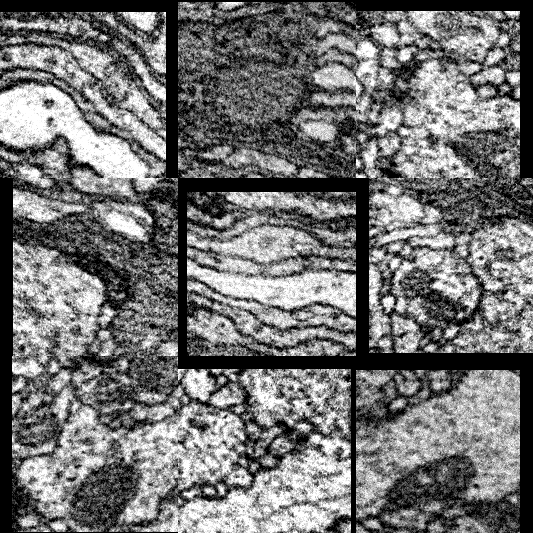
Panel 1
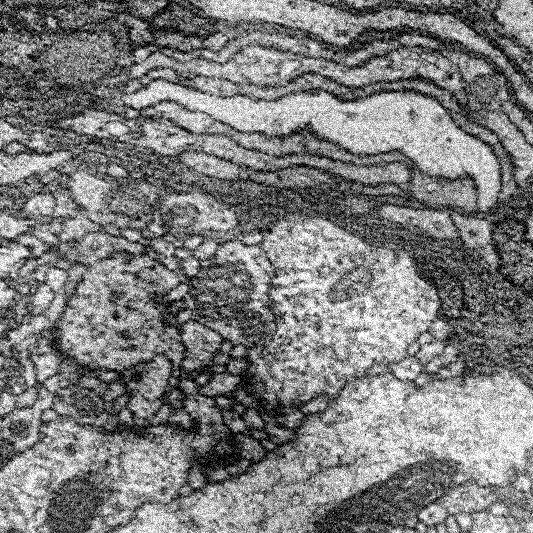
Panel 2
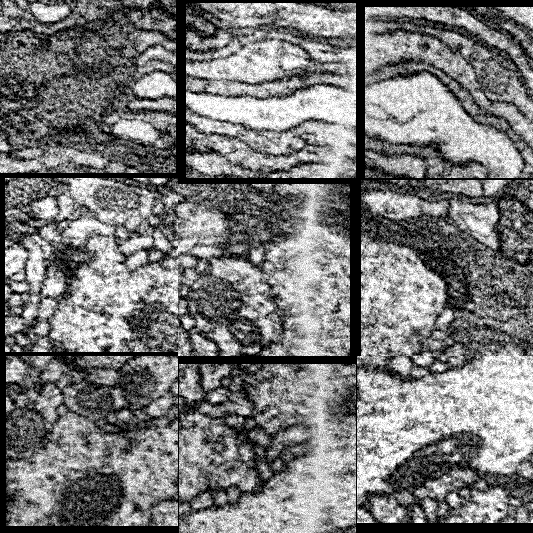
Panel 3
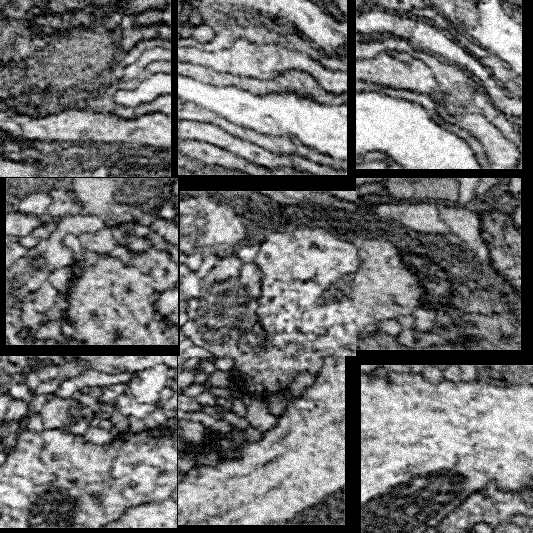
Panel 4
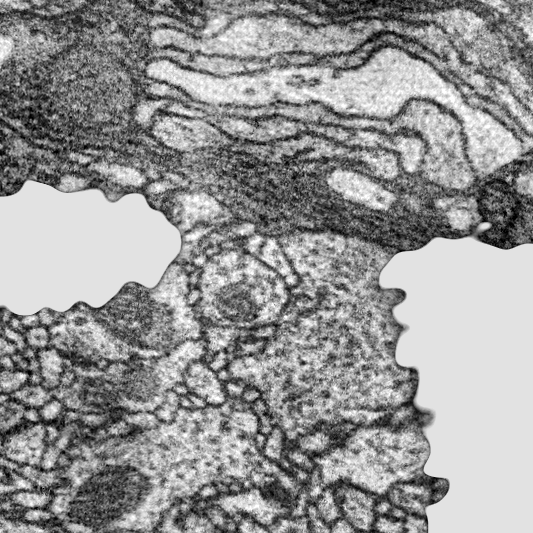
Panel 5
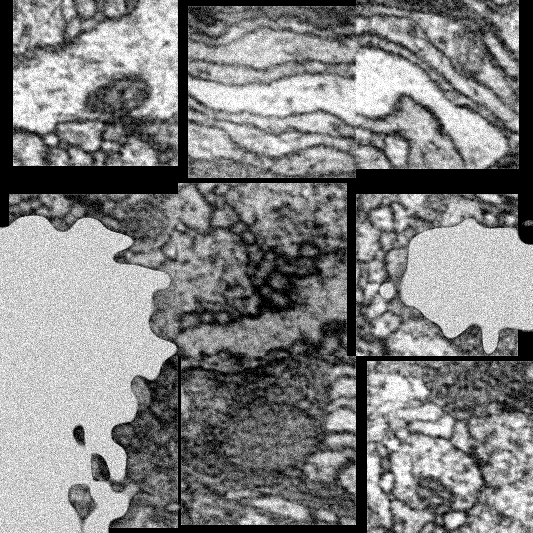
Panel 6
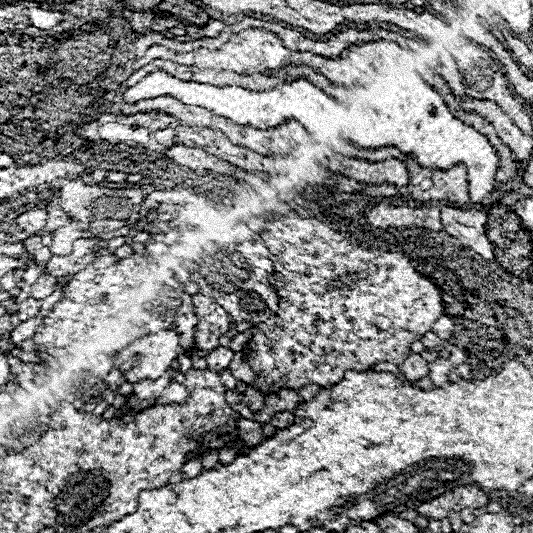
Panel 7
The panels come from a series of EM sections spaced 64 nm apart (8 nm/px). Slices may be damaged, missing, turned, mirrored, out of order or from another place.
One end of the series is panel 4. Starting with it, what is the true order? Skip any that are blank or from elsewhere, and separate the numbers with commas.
4, 2, 7, 3, 1, 6, 5

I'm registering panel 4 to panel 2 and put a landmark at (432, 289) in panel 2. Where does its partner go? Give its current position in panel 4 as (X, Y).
(416, 275)

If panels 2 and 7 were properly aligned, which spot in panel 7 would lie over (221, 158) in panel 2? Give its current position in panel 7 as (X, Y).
(208, 155)

